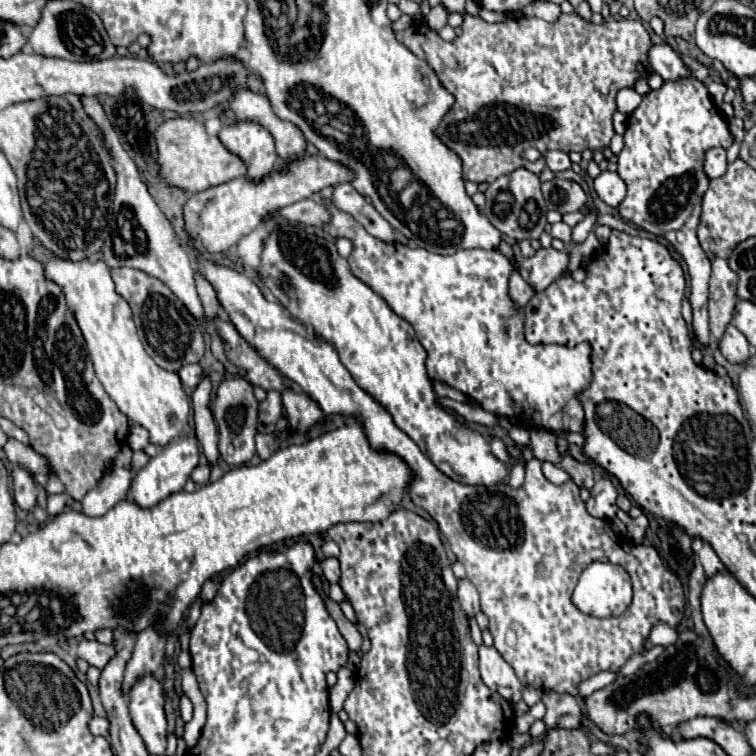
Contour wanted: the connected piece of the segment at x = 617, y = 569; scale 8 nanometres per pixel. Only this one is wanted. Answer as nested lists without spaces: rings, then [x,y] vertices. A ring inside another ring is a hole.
[[[594,561],[580,575],[572,601],[594,617],[622,615],[632,601],[632,581],[620,565]]]

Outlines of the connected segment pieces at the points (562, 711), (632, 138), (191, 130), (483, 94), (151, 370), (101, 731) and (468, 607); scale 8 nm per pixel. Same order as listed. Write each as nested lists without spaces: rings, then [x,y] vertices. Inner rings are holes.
[[[548,691],[544,692],[542,702],[546,707],[546,717],[544,717],[546,727],[578,729],[582,725],[584,715],[576,697],[568,693]]]
[[[694,77],[676,83],[666,81],[660,89],[644,95],[640,107],[628,117],[628,123],[624,149],[618,155],[618,175],[624,179],[628,191],[624,201],[618,205],[618,213],[636,227],[666,237],[684,257],[690,275],[692,327],[702,351],[706,351],[710,341],[706,311],[710,261],[696,237],[702,197],[710,183],[702,169],[702,155],[710,147],[732,143],[728,123],[714,107],[704,83]]]
[[[176,117],[164,121],[154,133],[158,145],[158,173],[168,187],[178,187],[182,191],[198,193],[214,185],[228,183],[246,173],[244,163],[232,155],[218,137],[206,133],[204,125],[192,117]]]
[[[468,13],[462,17],[464,33],[450,43],[440,39],[440,35],[424,21],[416,21],[408,29],[398,31],[396,39],[416,57],[428,61],[442,85],[456,95],[452,111],[438,127],[438,137],[462,157],[464,179],[468,181],[492,183],[496,177],[512,173],[520,167],[538,175],[544,169],[544,157],[534,163],[520,159],[520,153],[528,147],[538,149],[542,155],[552,149],[564,153],[582,153],[584,149],[604,151],[610,147],[610,141],[616,135],[612,127],[612,115],[616,113],[616,93],[624,87],[634,87],[640,77],[648,79],[648,75],[654,73],[648,63],[652,41],[642,21],[612,19],[604,21],[602,25],[594,25],[584,21],[578,13],[562,13],[554,23],[536,17],[510,17],[502,23],[490,25]],[[638,65],[644,65],[644,75],[638,71]]]
[[[50,255],[44,267],[46,277],[64,289],[68,307],[72,309],[84,333],[96,377],[102,381],[110,399],[134,425],[140,425],[150,433],[152,445],[168,445],[188,427],[190,399],[182,389],[178,373],[168,373],[166,369],[158,367],[154,359],[144,351],[144,345],[136,335],[132,309],[128,301],[116,293],[106,263],[92,263],[88,259],[72,263]]]
[[[92,717],[88,723],[88,729],[92,735],[108,735],[108,719]]]
[[[468,579],[458,581],[458,599],[460,599],[462,611],[464,611],[468,617],[476,617],[476,613],[480,613],[478,591],[476,591],[476,587],[474,587]]]

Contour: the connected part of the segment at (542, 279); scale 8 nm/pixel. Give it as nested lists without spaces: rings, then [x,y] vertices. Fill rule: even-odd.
[[[518,243],[512,245],[512,249],[520,275],[536,293],[542,293],[552,281],[556,281],[568,265],[566,251],[556,251],[550,247],[536,251],[534,257],[522,257]]]

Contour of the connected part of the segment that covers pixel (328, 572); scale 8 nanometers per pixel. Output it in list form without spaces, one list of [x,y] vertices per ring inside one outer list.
[[[336,557],[324,559],[324,575],[330,583],[338,583],[340,581],[340,561]]]

